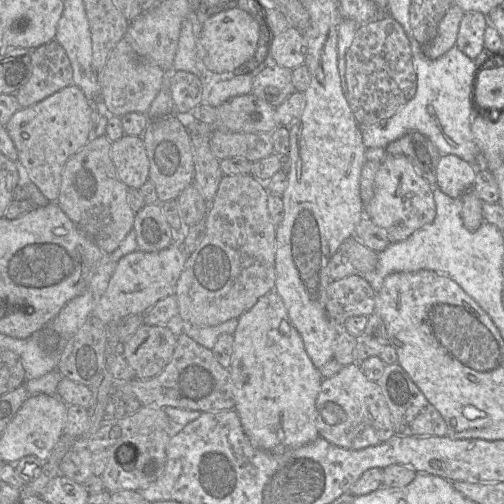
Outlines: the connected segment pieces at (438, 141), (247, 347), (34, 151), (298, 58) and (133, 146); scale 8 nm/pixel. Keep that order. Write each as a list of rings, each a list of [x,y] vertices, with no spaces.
[[[410,36],[413,66],[417,76],[414,97],[393,116],[377,124],[361,126],[366,148],[386,148],[390,143],[411,131],[427,136],[442,155],[453,154],[473,164],[477,170],[487,170],[487,162],[472,134],[474,116],[469,108],[469,89],[477,69],[474,60],[455,45],[437,59],[429,59],[421,46]]]
[[[270,291],[240,318],[233,333],[234,345],[228,368],[235,396],[234,409],[240,417],[244,432],[251,443],[271,453],[284,453],[316,440],[315,403],[323,378],[309,358],[303,340],[291,323],[282,298]]]
[[[72,84],[33,106],[20,108],[7,122],[5,128],[17,150],[17,162],[25,170],[27,178],[49,201],[57,201],[61,175],[66,162],[80,151],[92,138],[92,111],[82,90]]]
[[[290,26],[273,36],[270,55],[276,64],[288,69],[303,65],[305,63],[305,40],[302,31]]]
[[[124,135],[111,147],[117,176],[128,188],[139,189],[149,180],[149,159],[142,136]]]

